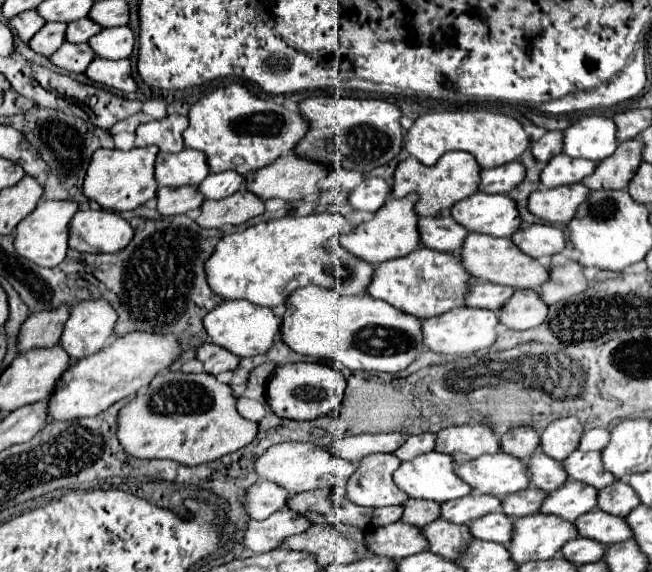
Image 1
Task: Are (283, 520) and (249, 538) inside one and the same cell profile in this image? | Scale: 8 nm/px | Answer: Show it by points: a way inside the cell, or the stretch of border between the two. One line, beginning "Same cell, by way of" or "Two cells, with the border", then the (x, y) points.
Same cell, by way of (269, 532)

